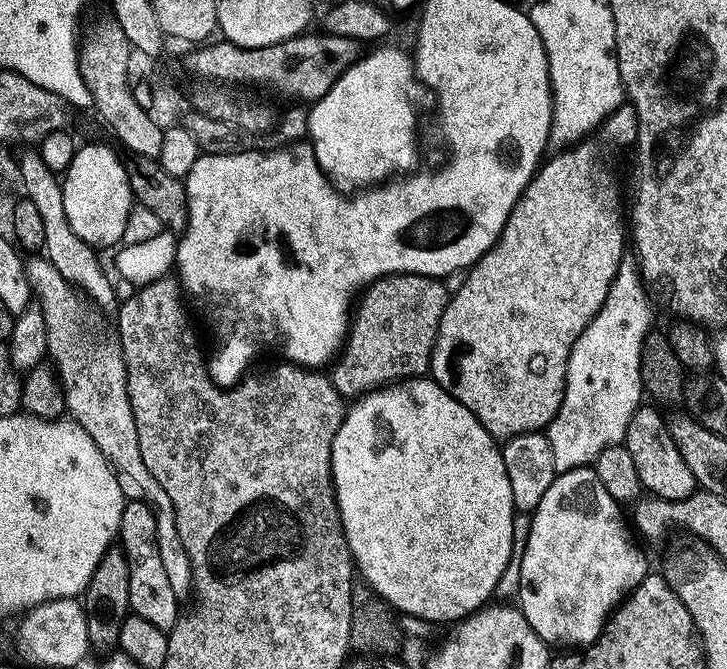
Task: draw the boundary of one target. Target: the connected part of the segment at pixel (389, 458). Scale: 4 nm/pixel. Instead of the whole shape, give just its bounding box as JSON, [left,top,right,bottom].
[332,378,517,625]

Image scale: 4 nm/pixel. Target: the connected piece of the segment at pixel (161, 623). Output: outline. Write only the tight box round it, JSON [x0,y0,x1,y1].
[119,499,182,633]

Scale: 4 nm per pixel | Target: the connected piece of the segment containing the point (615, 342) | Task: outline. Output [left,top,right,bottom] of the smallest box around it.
[546,257,652,473]

